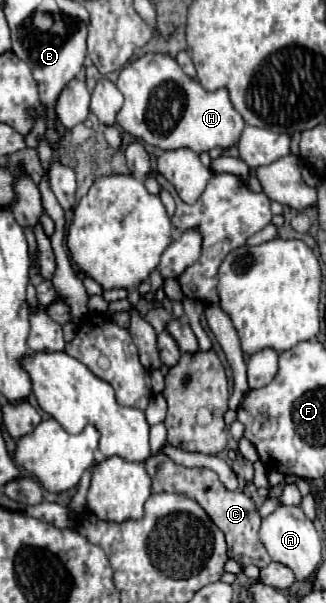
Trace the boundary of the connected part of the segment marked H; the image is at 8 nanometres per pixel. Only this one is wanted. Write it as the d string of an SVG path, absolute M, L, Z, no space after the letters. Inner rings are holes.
M145 54L135 62L129 62L117 78L117 88L125 96L125 104L117 114L117 126L133 138L157 146L161 150L191 148L193 152L209 152L215 146L235 146L245 122L233 108L229 92L219 88L215 92L203 90L203 86L189 78L175 58L167 54Z

